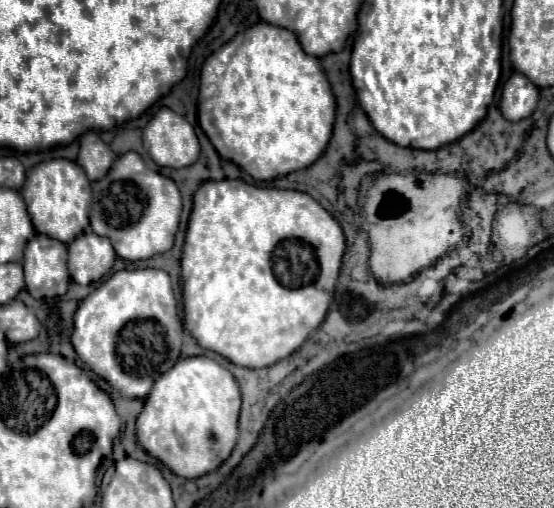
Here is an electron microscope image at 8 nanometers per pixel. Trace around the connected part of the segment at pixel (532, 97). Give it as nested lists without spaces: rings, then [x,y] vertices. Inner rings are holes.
[[[514,73],[504,89],[500,99],[500,111],[508,121],[520,121],[534,113],[538,103],[538,87],[532,81],[526,81],[522,73]]]

